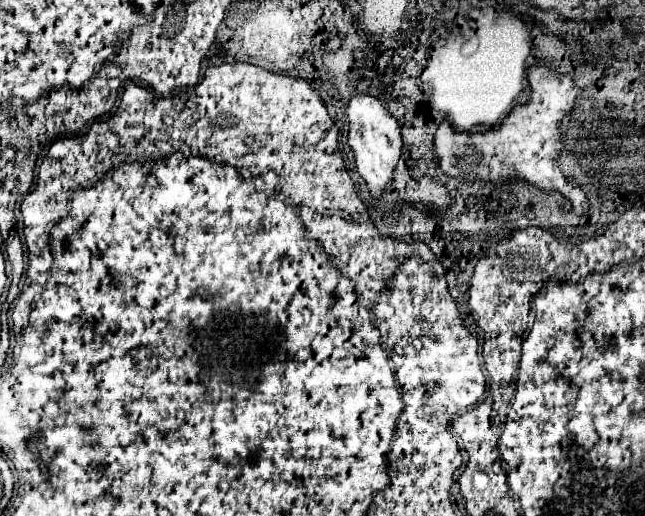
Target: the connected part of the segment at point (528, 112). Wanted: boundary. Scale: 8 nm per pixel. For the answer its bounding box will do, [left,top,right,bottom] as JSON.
[434,65,588,215]

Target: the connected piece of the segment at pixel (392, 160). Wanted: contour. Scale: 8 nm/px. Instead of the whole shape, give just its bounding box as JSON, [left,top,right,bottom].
[346,91,402,197]

